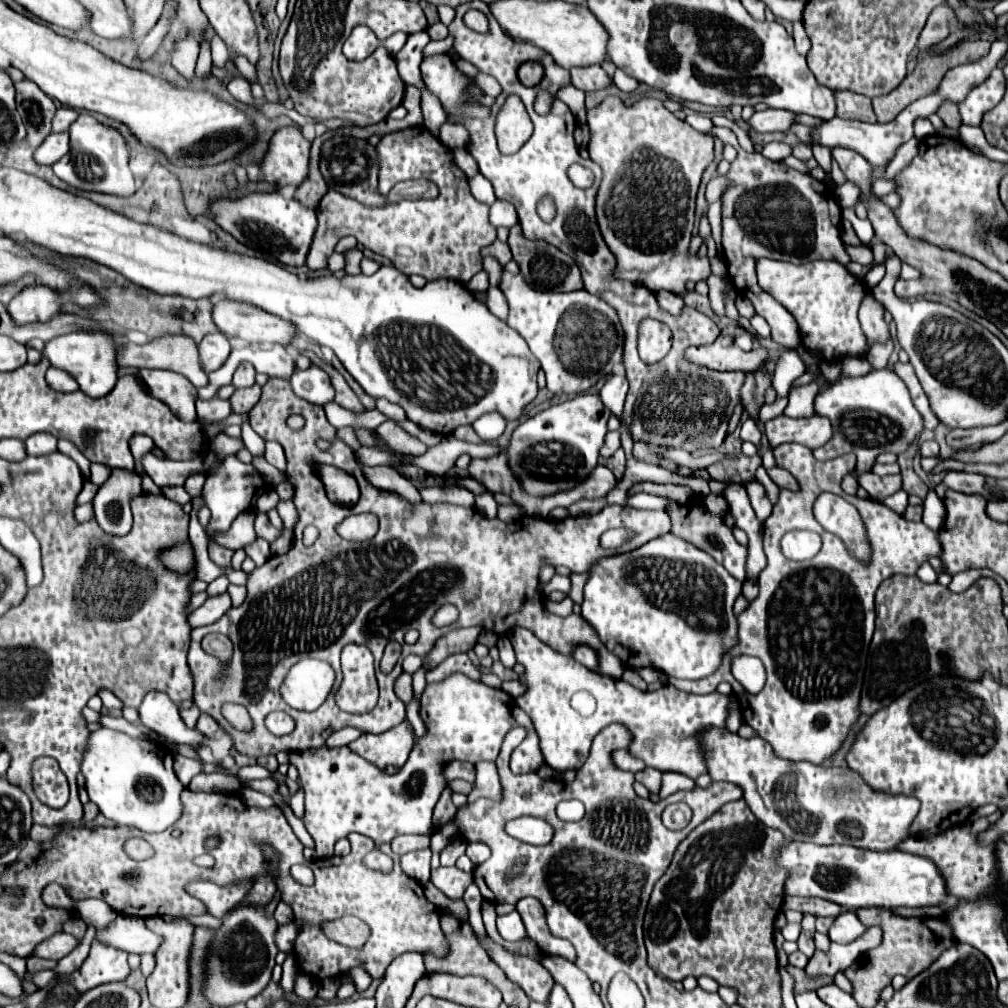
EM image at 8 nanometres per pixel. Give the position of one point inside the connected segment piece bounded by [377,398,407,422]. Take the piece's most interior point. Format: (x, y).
(392, 411)

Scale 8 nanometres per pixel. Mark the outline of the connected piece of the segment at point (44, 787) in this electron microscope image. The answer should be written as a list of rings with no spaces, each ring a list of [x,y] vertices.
[[[37,758],[31,768],[31,774],[33,774],[33,790],[43,804],[61,808],[69,800],[67,778],[59,764],[55,764],[55,760]]]

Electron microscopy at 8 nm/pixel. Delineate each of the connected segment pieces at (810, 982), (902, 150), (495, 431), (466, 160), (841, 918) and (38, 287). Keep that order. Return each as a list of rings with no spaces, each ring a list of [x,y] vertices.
[[[787,964],[785,970],[787,970],[787,972],[793,976],[793,980],[795,980],[793,994],[807,992],[807,990],[817,990],[819,986],[833,982],[833,978],[827,978],[827,976],[821,976],[821,978],[807,978],[807,974],[803,974],[803,970],[797,970],[797,968],[793,968],[791,964]]]
[[[913,137],[902,144],[895,154],[895,157],[887,166],[884,176],[893,179],[903,168],[905,168],[918,153],[920,140]]]
[[[497,412],[491,414],[483,414],[481,418],[477,418],[473,422],[473,430],[485,440],[485,442],[495,442],[503,430],[505,430],[505,420],[503,416],[499,416]]]
[[[453,148],[453,160],[455,160],[455,166],[459,166],[467,178],[473,178],[479,174],[479,166],[475,164],[475,158],[471,154],[465,152],[465,148]]]
[[[843,912],[835,918],[835,922],[831,924],[827,936],[831,942],[837,942],[837,944],[849,944],[853,940],[857,940],[867,928],[859,922],[857,914],[855,912]]]
[[[34,282],[28,285],[9,302],[7,310],[17,324],[27,322],[47,322],[61,312],[59,292],[43,288],[43,284]]]

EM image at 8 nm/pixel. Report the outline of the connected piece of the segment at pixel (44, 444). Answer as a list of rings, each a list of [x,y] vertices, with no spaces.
[[[33,434],[25,440],[29,456],[43,456],[57,452],[57,438],[51,434]]]

